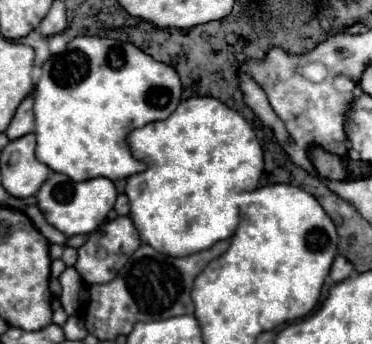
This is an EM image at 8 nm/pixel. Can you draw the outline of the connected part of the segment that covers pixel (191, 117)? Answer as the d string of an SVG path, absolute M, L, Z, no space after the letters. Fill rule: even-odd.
M189 98L189 100L183 100L179 104L179 108L167 118L167 120L159 120L159 122L151 122L143 128L137 128L129 134L129 146L131 146L131 152L137 160L145 162L147 164L147 170L141 172L141 174L133 174L129 180L127 180L127 188L125 188L125 194L129 198L129 204L131 204L131 220L135 224L135 228L139 230L139 236L141 236L141 242L157 248L157 252L165 252L167 256L189 256L193 252L201 252L201 250L209 250L215 242L219 240L225 240L229 236L233 236L237 224L239 224L239 206L235 202L235 196L239 192L245 192L245 190L255 190L257 184L259 184L259 178L261 178L261 172L263 172L263 150L255 138L255 132L253 128L247 124L247 120L227 108L223 102L219 102L217 98Z

